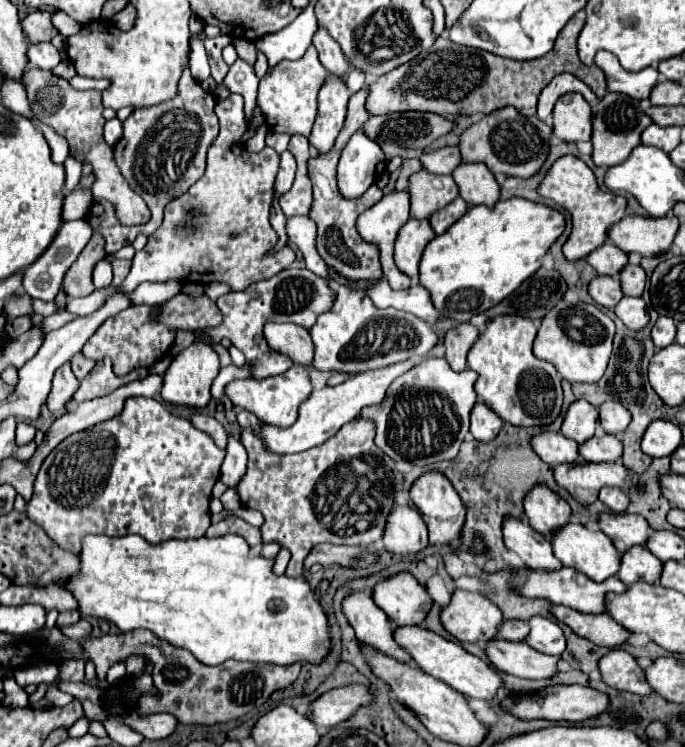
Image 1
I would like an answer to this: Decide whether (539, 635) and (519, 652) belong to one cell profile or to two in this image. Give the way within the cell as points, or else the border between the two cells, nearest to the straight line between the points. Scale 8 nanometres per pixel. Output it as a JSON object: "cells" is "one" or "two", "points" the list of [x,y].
{"cells":"two","points":[[524,642],[527,643],[527,645],[530,645],[533,649],[535,649],[535,651],[538,651],[539,653],[559,657]]}

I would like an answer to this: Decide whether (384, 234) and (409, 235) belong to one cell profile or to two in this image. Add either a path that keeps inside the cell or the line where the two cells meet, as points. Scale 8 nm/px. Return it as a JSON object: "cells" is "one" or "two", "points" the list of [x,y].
{"cells":"two","points":[[410,218],[398,232],[394,244],[394,262],[395,265],[403,273],[405,273],[405,275],[408,275],[414,282]]}

